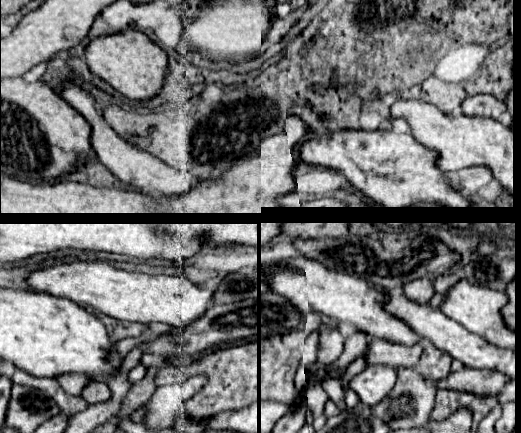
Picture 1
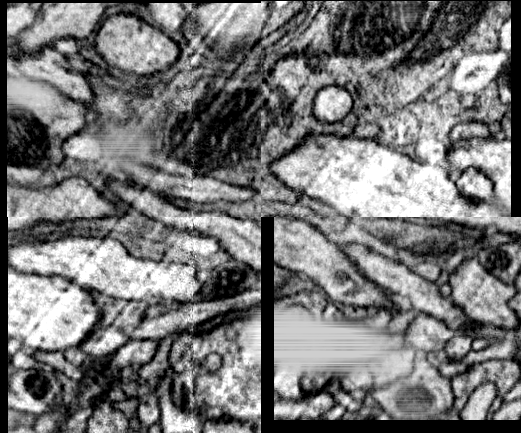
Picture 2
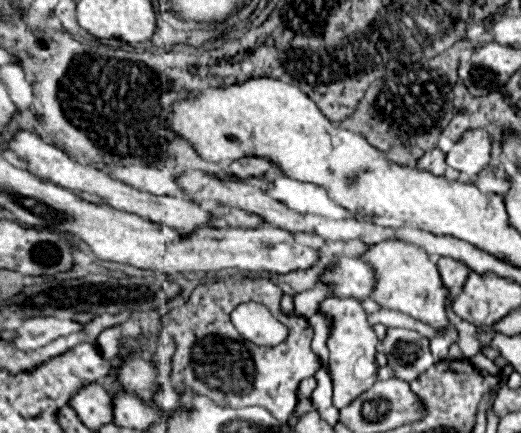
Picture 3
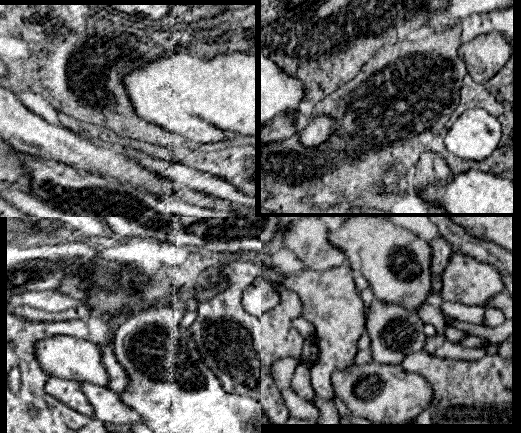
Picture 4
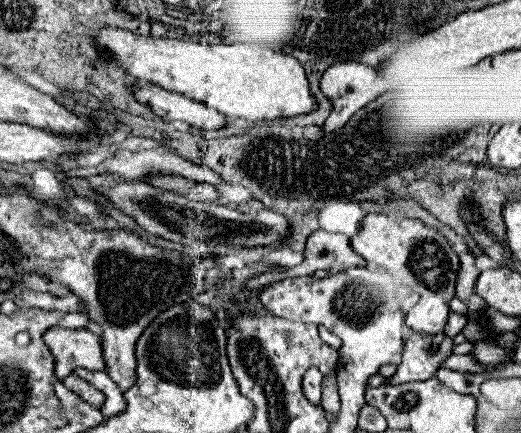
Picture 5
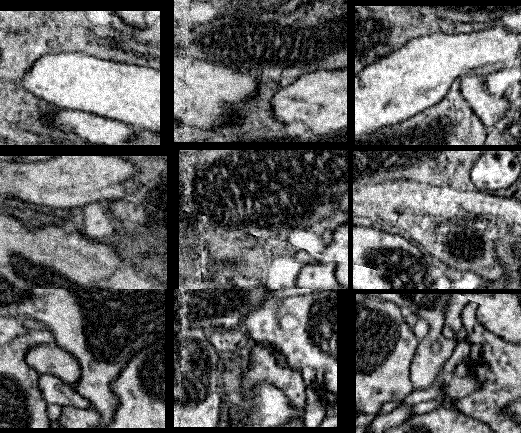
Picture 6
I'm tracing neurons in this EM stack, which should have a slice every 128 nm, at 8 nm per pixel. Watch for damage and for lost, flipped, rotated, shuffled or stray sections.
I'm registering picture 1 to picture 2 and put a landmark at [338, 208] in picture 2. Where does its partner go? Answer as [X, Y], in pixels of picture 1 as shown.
[339, 189]

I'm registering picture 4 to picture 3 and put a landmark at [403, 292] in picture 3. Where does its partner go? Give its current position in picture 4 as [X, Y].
[399, 272]

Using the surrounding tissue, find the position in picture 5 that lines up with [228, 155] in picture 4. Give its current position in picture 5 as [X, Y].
[265, 155]

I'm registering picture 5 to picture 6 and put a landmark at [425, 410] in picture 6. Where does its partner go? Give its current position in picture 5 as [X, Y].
[417, 376]

